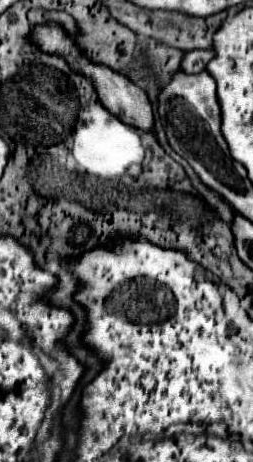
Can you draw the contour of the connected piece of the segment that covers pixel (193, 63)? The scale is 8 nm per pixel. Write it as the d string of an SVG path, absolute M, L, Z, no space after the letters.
M192 49L186 51L182 57L182 71L186 73L200 73L204 71L206 63L214 57L214 53L210 49Z

